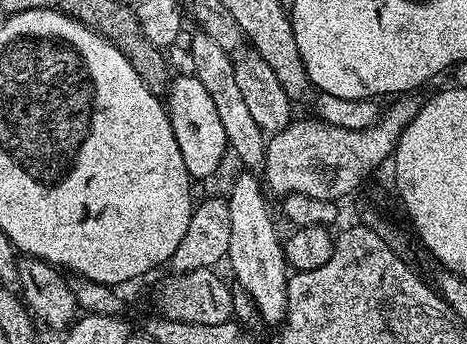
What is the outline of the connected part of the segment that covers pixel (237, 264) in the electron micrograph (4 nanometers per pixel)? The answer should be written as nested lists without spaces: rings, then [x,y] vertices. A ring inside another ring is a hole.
[[[253,171],[242,173],[230,184],[230,196],[225,197],[228,218],[232,221],[232,242],[228,242],[228,265],[234,271],[237,287],[243,288],[252,298],[258,311],[258,319],[264,325],[281,325],[286,319],[286,282],[288,265],[283,241],[278,241],[278,228],[270,217],[266,205],[264,184]]]

